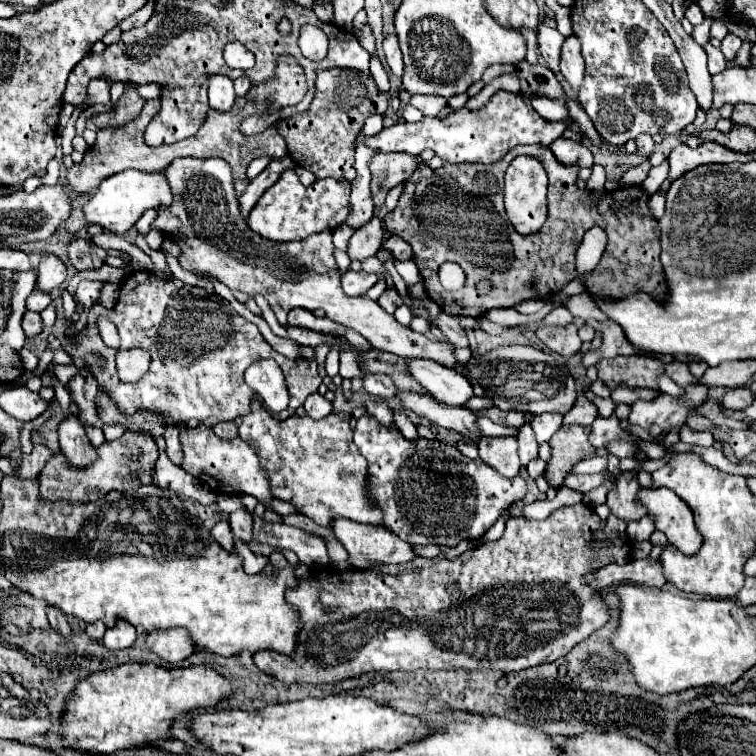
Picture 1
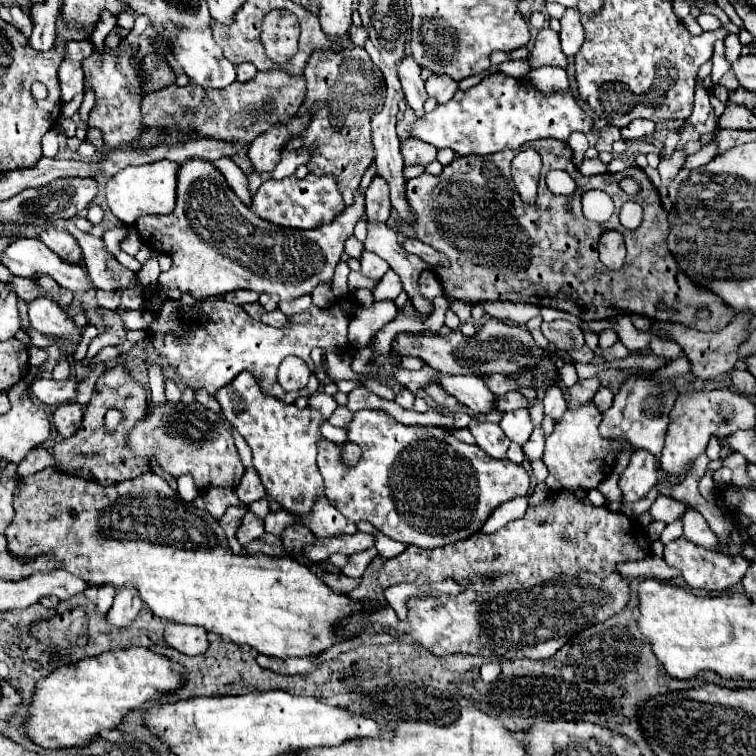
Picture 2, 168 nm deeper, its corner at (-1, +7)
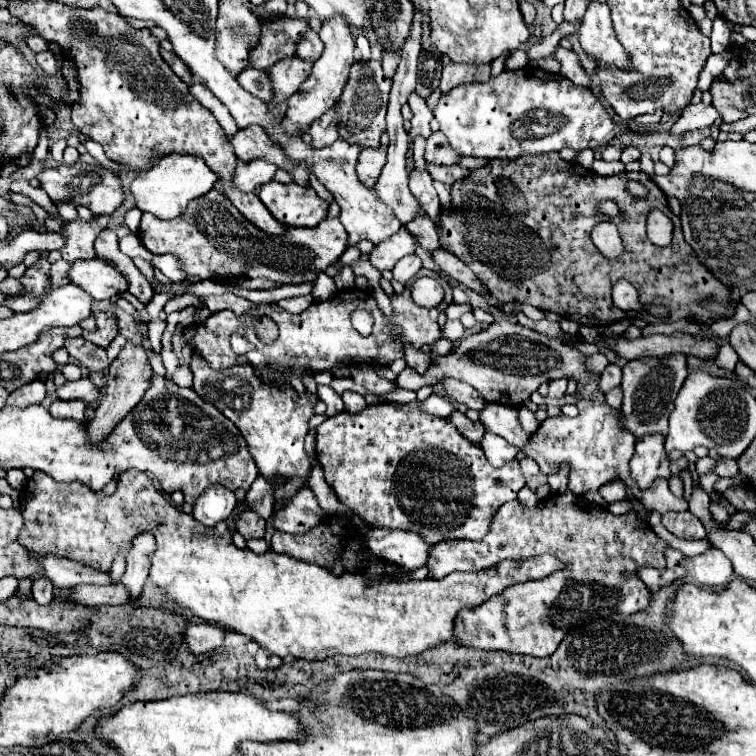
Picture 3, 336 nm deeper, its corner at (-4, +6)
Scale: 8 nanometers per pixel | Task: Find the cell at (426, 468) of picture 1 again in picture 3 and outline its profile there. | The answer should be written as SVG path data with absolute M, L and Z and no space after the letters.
M419 401L407 403L407 405L393 405L393 403L379 403L379 405L369 405L365 407L361 413L337 413L335 417L329 417L327 421L323 421L317 427L317 459L325 471L325 481L327 485L333 489L333 493L337 495L337 499L351 511L359 513L369 525L373 527L393 527L393 529L403 529L403 531L417 531L421 535L421 539L425 539L425 543L429 543L429 547L437 545L439 541L453 541L453 539L469 539L469 541L479 541L481 537L487 535L489 531L489 523L493 521L493 515L497 513L497 507L501 507L507 501L517 499L519 489L525 487L525 477L519 469L519 461L513 459L507 465L495 469L485 453L481 451L481 447L477 443L467 441L447 419L439 419L433 415L427 415L421 411Z

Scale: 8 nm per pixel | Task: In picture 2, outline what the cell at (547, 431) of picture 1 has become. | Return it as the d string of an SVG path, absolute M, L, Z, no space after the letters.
M550 386L544 396L544 414L558 420L564 412L566 412L566 400L564 400L562 390L558 386Z

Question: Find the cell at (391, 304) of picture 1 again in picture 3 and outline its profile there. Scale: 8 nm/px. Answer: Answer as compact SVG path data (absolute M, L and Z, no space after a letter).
M407 255L393 267L393 279L397 279L399 283L407 283L417 275L419 269L421 269L421 259L417 255Z

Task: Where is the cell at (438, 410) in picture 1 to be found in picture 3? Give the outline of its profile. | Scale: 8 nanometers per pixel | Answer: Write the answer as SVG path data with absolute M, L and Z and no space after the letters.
M485 433L479 445L481 445L481 449L485 451L485 455L487 455L487 459L489 459L489 463L491 463L493 467L501 467L501 465L505 465L507 461L515 459L515 455L517 455L517 451L519 451L517 447L513 447L511 443L507 443L503 437L493 435L493 433Z

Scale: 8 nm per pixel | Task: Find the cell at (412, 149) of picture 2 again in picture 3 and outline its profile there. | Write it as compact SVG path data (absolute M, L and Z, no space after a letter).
M431 133L427 139L427 149L425 149L425 161L433 165L453 165L457 163L459 153L453 151L449 141L445 139L443 133Z

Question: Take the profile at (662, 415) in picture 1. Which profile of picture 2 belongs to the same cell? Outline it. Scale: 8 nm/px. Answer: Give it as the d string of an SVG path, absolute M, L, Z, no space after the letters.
M742 312L724 330L718 330L714 334L704 334L704 332L698 332L698 330L692 330L692 328L686 328L686 326L678 326L678 324L654 322L652 324L652 334L664 328L668 332L668 338L682 346L684 354L688 356L688 360L692 364L694 376L698 376L702 380L712 380L712 378L716 378L720 374L730 372L734 368L734 364L738 362L738 348L750 336L750 320L752 320L752 314L750 312Z

